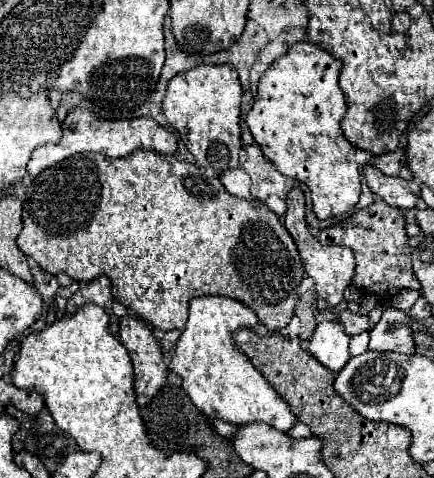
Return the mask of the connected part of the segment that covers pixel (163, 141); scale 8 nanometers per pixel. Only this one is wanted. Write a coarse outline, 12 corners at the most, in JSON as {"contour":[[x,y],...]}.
{"contour":[[85,108],[63,120],[59,144],[31,154],[39,172],[81,152],[125,158],[173,154],[173,132],[153,118],[105,120]]}

